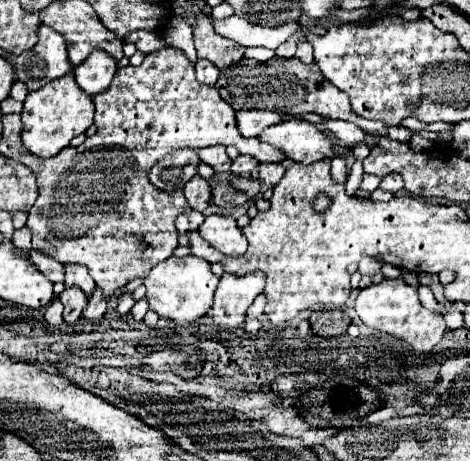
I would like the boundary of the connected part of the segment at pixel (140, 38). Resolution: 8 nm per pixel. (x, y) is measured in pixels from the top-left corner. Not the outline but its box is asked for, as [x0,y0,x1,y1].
[125,30,165,54]

